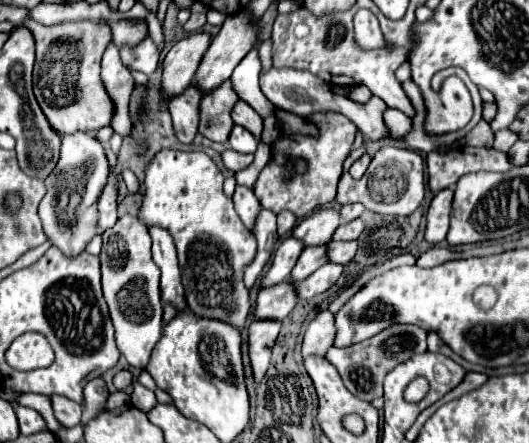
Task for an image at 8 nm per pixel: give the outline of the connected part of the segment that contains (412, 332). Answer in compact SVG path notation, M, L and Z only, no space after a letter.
M394 325L394 327L380 331L378 335L374 335L368 341L356 343L354 347L346 347L346 349L330 347L326 353L326 359L338 369L346 389L354 397L372 403L374 399L382 397L382 381L384 381L386 373L390 373L396 365L410 359L414 353L424 353L424 351L426 351L426 331L422 327Z

